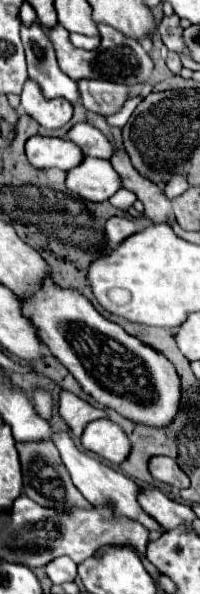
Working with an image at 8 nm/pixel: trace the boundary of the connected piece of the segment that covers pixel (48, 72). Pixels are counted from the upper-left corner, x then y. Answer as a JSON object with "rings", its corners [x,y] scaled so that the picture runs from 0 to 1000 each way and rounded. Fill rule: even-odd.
{"rings":[[[160,40],[150,47],[110,44],[110,74],[140,104],[140,131],[180,138],[230,168],[320,165],[360,175],[390,172],[390,145],[360,131],[340,131],[270,98],[270,81],[230,64],[230,54],[200,40]]]}

